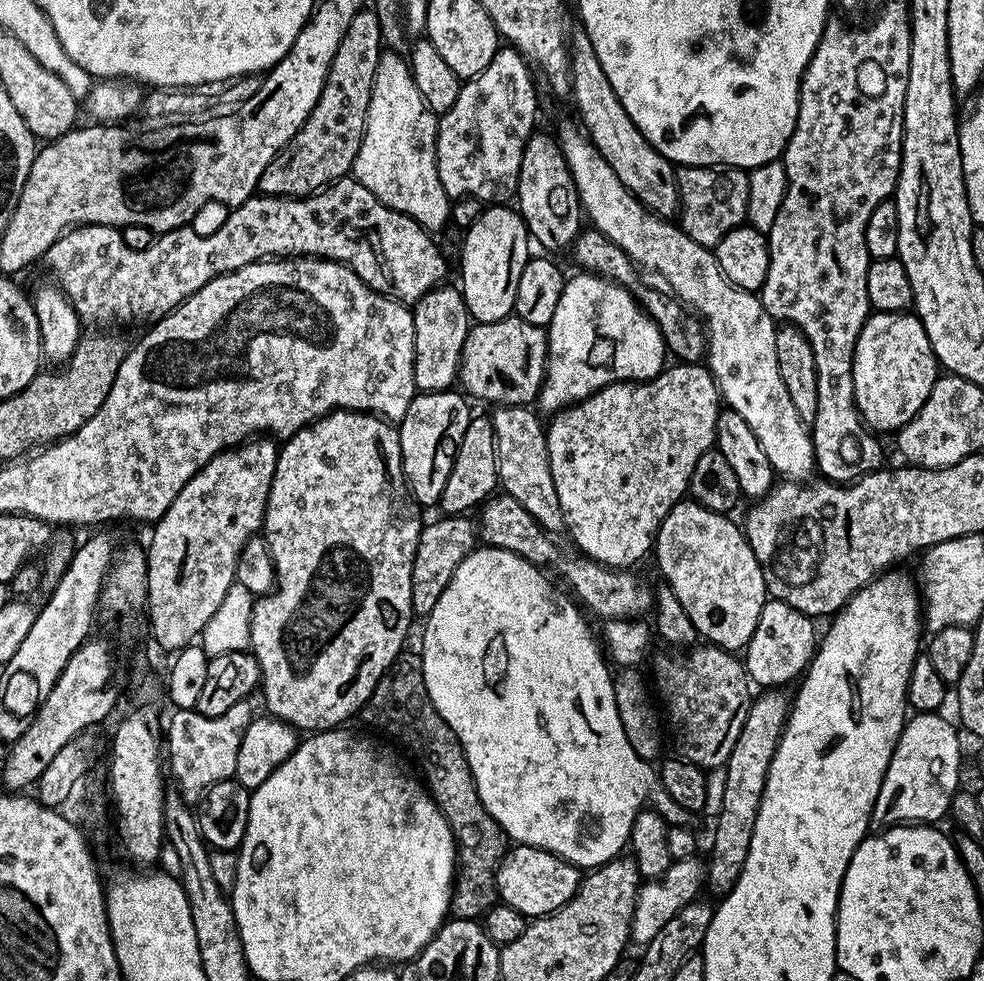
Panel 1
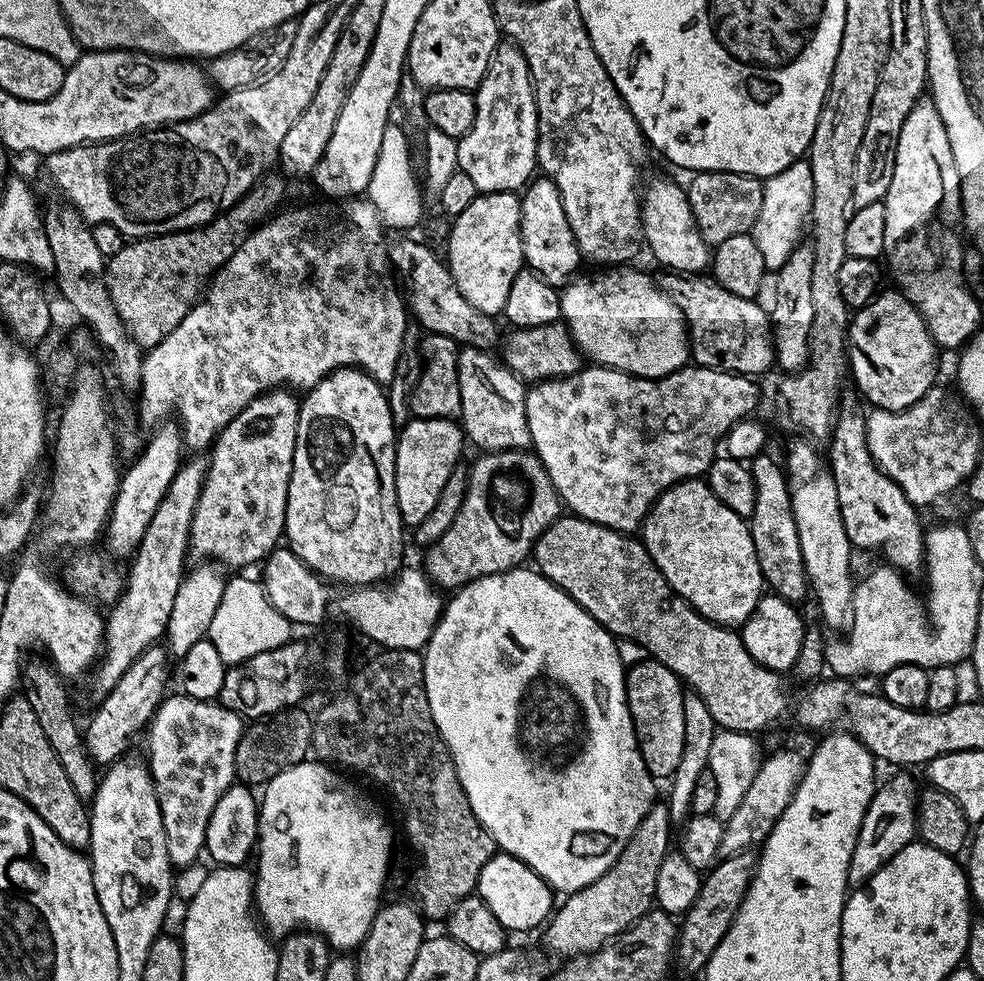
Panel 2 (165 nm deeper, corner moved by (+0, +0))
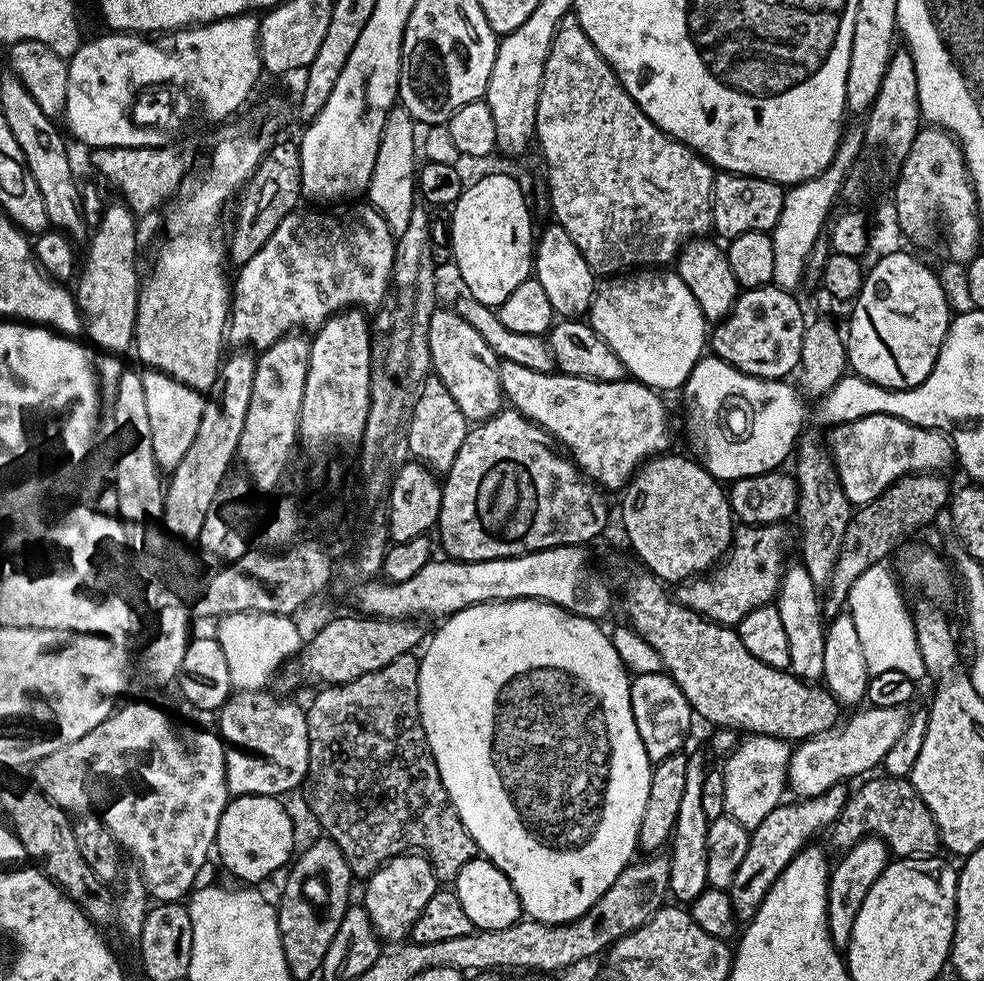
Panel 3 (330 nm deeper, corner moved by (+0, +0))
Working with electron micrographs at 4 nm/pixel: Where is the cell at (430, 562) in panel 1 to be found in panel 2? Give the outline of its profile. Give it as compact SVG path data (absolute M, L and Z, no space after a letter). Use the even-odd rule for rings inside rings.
M531 451L485 452L468 468L466 496L462 498L462 510L450 522L450 530L442 538L427 545L422 571L437 589L459 590L464 585L490 574L508 572L519 568L532 555L532 548L540 535L562 514L560 496L554 490L542 462Z

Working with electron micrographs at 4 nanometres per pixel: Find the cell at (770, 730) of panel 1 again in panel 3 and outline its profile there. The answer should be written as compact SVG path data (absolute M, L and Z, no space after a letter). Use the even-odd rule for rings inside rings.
M911 472L909 476L898 478L878 498L869 504L857 507L850 518L850 526L846 526L846 534L842 534L842 546L838 550L838 558L834 562L828 597L822 600L825 621L833 620L841 615L848 603L850 586L858 578L858 574L866 574L870 566L884 564L891 554L892 547L899 540L907 538L911 532L919 528L932 526L938 510L949 507L950 487L944 474L940 472Z

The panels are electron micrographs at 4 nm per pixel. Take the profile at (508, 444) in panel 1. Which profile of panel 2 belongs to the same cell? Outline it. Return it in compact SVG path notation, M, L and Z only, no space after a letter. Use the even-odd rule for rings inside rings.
M460 348L458 354L458 394L460 395L459 423L464 429L465 437L472 440L480 447L481 453L485 452L522 452L531 449L530 426L526 418L525 381L504 367L499 359L492 357L491 351L482 348Z

